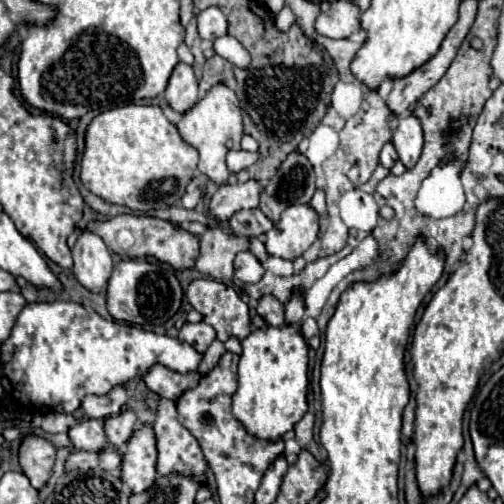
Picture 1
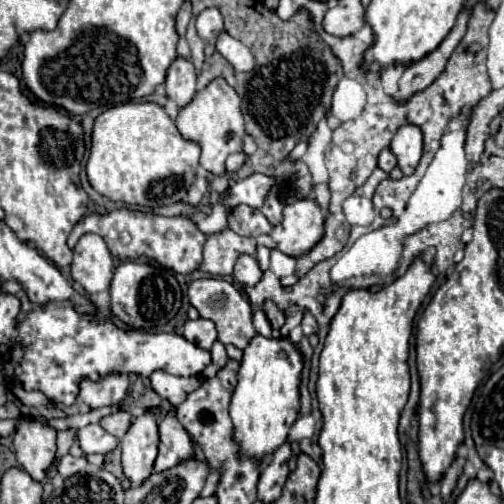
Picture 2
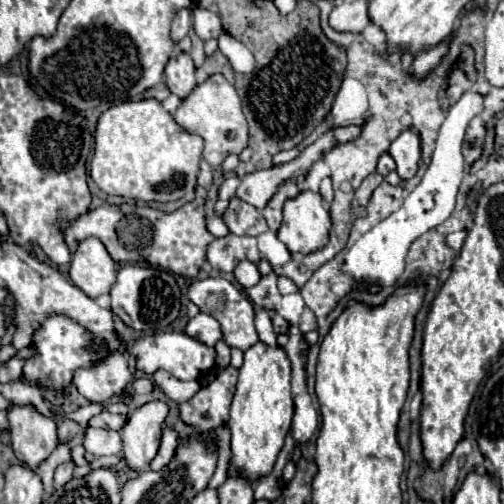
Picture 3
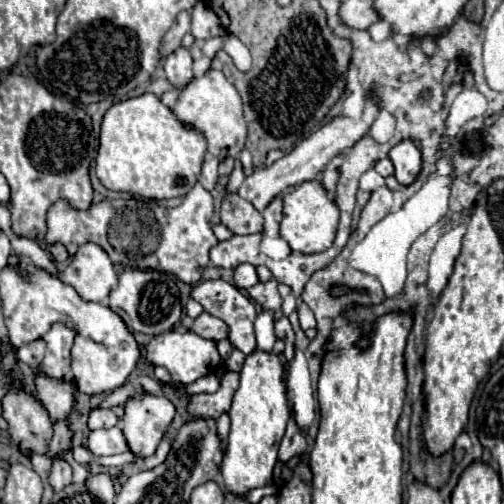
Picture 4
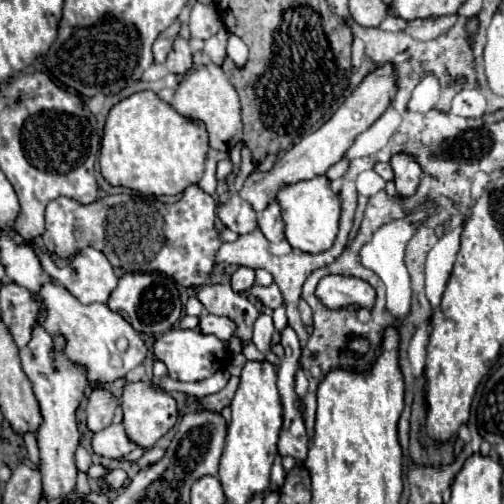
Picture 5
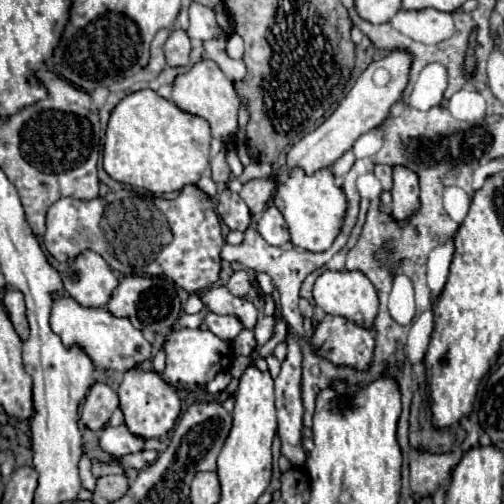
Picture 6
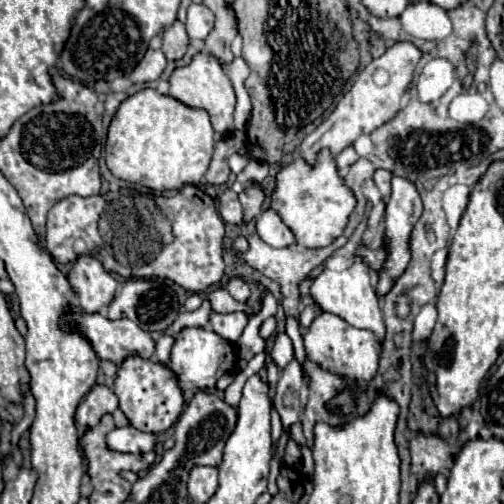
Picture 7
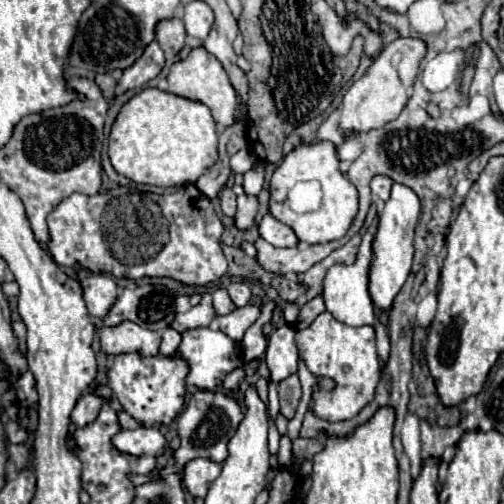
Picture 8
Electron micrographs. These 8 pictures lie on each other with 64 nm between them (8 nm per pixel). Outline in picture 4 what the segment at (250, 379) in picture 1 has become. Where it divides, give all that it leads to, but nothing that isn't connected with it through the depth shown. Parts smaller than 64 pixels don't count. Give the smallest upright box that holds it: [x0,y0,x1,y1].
[220,350,290,496]

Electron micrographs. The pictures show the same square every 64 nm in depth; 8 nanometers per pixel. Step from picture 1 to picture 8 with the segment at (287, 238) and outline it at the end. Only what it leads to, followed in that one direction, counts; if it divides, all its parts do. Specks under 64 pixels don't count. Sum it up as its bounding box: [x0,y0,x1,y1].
[270,140,358,242]

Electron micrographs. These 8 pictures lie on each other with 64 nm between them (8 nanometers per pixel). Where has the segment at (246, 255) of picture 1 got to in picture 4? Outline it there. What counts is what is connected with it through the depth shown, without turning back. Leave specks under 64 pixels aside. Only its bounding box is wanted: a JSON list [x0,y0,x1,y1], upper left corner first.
[234,264,258,290]

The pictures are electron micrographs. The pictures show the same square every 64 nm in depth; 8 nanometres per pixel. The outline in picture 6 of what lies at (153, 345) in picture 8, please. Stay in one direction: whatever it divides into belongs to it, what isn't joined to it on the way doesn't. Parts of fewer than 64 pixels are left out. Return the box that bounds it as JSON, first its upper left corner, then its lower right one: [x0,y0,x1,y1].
[50,296,152,372]

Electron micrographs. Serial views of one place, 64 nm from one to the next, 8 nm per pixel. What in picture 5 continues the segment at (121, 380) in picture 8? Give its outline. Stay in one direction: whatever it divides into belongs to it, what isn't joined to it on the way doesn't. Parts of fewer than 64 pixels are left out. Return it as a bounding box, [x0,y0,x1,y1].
[120,380,178,448]

